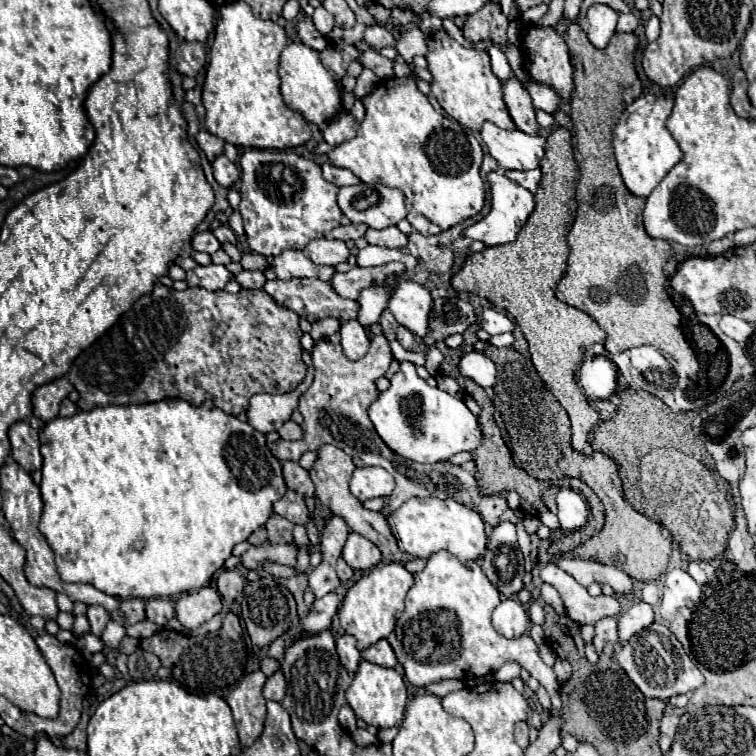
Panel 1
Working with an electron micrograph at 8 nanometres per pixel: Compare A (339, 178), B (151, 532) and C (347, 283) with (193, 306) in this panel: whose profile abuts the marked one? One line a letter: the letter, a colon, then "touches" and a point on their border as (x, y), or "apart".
A: apart
B: touches (164, 399)
C: apart

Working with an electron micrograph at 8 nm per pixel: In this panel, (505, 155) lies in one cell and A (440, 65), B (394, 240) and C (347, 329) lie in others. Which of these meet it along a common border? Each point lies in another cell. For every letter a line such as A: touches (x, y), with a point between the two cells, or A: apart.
A: touches (495, 125)
B: apart
C: apart

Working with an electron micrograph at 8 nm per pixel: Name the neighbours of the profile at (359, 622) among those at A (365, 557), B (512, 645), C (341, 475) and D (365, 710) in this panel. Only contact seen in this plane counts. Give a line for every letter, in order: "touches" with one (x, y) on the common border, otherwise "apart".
A: touches (373, 566)
B: touches (397, 620)
C: touches (394, 561)
D: touches (379, 665)

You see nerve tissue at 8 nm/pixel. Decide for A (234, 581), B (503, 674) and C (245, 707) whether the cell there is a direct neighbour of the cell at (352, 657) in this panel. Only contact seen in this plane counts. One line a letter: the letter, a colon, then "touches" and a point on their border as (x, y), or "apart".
A: apart
B: apart
C: apart

